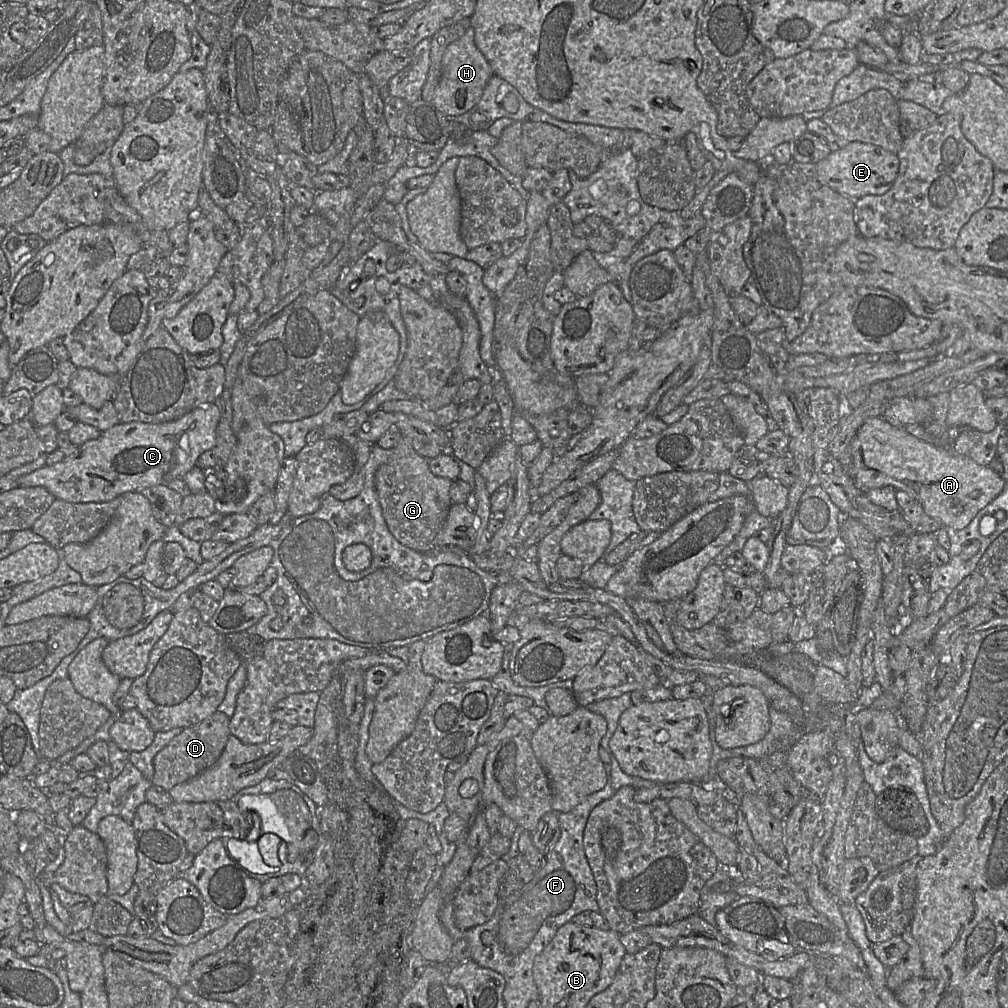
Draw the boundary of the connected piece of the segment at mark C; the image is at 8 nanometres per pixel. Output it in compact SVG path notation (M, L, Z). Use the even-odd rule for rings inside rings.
M214 403L197 407L182 417L165 423L118 423L94 440L85 442L70 459L43 467L21 476L18 487L44 487L56 499L70 503L109 502L126 492L140 492L145 488L166 485L182 477L196 466L198 457L216 443L216 427L220 419Z

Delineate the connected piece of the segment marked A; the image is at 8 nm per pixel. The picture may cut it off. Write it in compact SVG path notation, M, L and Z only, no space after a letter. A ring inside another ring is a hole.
M875 417L868 419L857 431L856 437L853 439L851 443L851 448L853 452L852 462L851 462L851 475L849 475L853 481L855 486L866 493L870 489L880 488L884 486L892 486L897 491L907 492L917 503L921 504L925 513L931 518L941 522L944 528L953 528L955 530L959 530L965 528L977 515L977 513L986 507L992 500L994 500L997 496L1001 494L1003 488L1005 486L1006 481L1000 476L999 473L994 471L989 466L981 466L977 464L971 458L960 455L952 451L949 447L944 447L939 444L929 443L923 440L918 439L914 435L907 432L906 428L895 427L889 424L882 417Z

